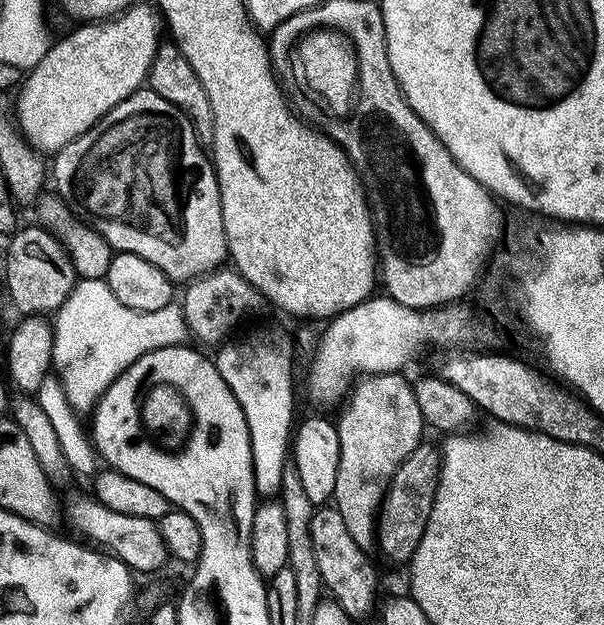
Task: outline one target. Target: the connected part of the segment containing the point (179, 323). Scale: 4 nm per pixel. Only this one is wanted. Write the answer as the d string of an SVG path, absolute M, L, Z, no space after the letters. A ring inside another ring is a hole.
M79 280L68 299L56 311L53 318L54 351L53 368L66 392L67 401L75 411L93 410L102 392L117 379L132 363L136 363L144 355L157 349L183 344L188 337L188 322L182 313L181 304L172 303L168 307L160 307L160 311L132 311L132 307L124 307L116 295L106 286L105 280Z

